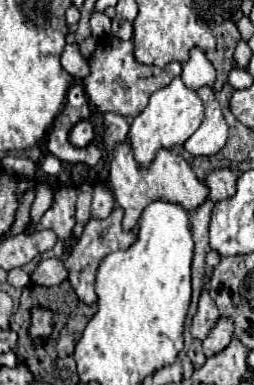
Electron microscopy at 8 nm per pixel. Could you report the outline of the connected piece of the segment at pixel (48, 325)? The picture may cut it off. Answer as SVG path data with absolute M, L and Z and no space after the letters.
M36 308L32 310L32 326L30 326L30 334L34 338L44 338L48 336L52 330L52 312L44 310L44 308Z

